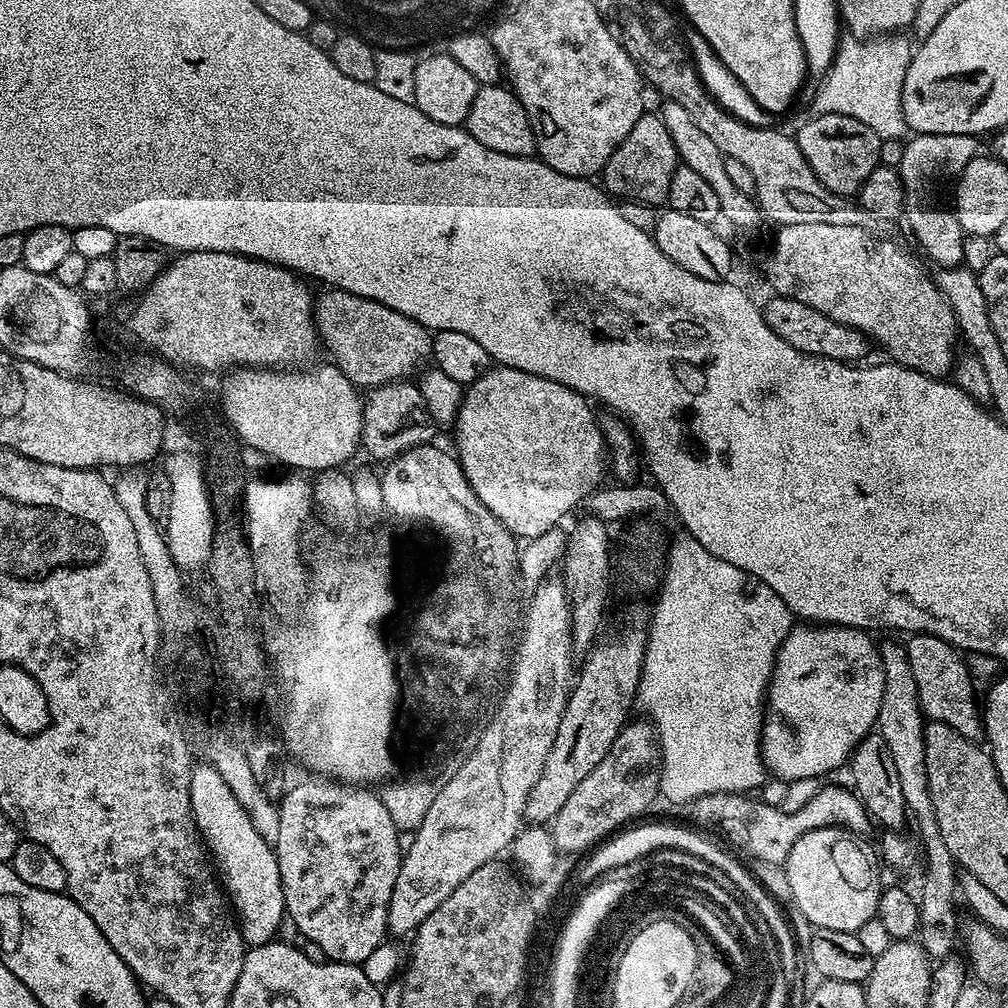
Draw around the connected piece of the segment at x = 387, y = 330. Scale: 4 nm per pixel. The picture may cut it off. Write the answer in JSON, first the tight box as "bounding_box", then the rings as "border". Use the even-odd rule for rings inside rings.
{"bounding_box":[312,287,433,390],"border":[[[329,287],[315,297],[312,316],[323,347],[325,344],[332,355],[329,356],[331,363],[340,368],[357,389],[371,390],[415,377],[429,363],[433,333],[414,322],[414,318],[406,318],[406,314],[398,314],[398,310],[382,306],[382,302],[374,302],[374,298],[362,298],[341,288]]]}

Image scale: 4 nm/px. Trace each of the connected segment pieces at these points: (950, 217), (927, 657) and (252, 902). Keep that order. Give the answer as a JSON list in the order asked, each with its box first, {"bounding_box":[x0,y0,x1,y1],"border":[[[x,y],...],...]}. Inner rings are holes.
[{"bounding_box":[899,134,980,268],"border":[[[916,134],[904,145],[899,174],[903,180],[907,202],[905,219],[921,248],[940,268],[955,268],[963,263],[964,240],[966,234],[961,230],[955,213],[951,209],[938,208],[928,203],[926,190],[940,178],[953,179],[971,162],[980,148],[975,135],[964,134]]]},{"bounding_box":[906,635,984,741],"border":[[[909,635],[906,647],[910,671],[914,674],[914,683],[918,686],[920,708],[925,717],[929,721],[937,720],[950,726],[950,730],[962,734],[962,738],[979,741],[984,736],[982,704],[978,696],[976,700],[976,692],[972,689],[974,680],[965,657],[937,636]]]},{"bounding_box":[190,763,285,945],"border":[[[197,763],[190,778],[190,806],[196,830],[214,861],[223,891],[234,909],[245,945],[271,944],[277,939],[280,923],[285,923],[282,878],[276,849],[251,821],[214,764]]]}]

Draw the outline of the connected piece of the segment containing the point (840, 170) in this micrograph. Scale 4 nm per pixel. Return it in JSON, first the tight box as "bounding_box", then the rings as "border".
{"bounding_box":[794,112,880,197],"border":[[[825,112],[813,117],[794,132],[796,145],[826,190],[839,196],[855,197],[866,178],[870,178],[872,171],[880,164],[880,136],[874,134],[866,122],[858,122],[858,118]]]}

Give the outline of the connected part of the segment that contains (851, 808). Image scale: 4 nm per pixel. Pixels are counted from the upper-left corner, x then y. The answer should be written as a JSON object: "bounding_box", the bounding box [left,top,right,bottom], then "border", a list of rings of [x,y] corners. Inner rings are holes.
{"bounding_box":[690,784,870,865],"border":[[[832,784],[829,788],[820,788],[801,808],[796,808],[793,812],[783,812],[782,809],[775,808],[764,800],[755,800],[754,797],[755,795],[742,792],[706,794],[692,801],[690,811],[705,833],[715,834],[721,841],[729,840],[737,853],[745,852],[752,860],[781,865],[788,861],[794,842],[798,842],[798,838],[802,838],[802,834],[810,830],[846,828],[853,834],[864,834],[868,824],[870,825],[868,809],[851,787],[839,788]]]}

